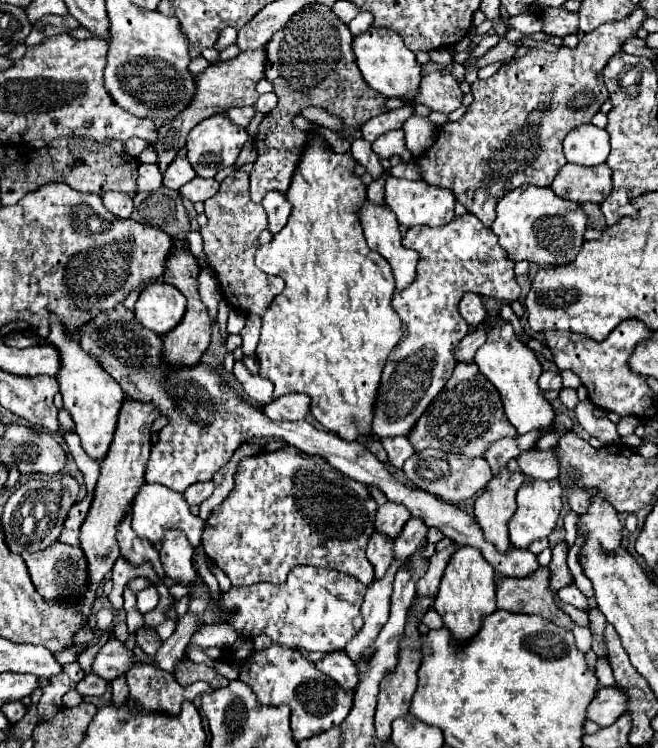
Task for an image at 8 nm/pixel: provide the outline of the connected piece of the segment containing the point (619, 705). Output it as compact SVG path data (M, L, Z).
M618 685L602 687L596 699L588 707L588 719L596 721L600 727L608 727L622 713L626 713L626 705L628 705L628 695L620 691Z

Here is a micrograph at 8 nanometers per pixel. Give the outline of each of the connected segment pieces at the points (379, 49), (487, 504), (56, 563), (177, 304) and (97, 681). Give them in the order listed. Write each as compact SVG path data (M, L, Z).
M372 25L368 31L354 37L352 49L354 49L354 55L356 55L358 69L362 71L362 77L372 89L380 91L386 97L402 97L402 99L406 99L414 107L416 115L422 115L422 117L430 115L428 107L420 107L418 103L414 103L414 93L416 93L416 89L420 85L420 79L422 79L420 77L422 69L420 69L420 65L416 61L416 55L406 49L404 41L400 39L400 35L396 31Z
M506 465L500 467L500 473L494 475L484 492L474 503L474 515L478 525L482 527L488 541L496 543L500 551L508 551L512 547L508 539L508 521L516 511L516 491L524 483L524 473L512 473Z
M52 543L48 549L38 551L38 553L22 553L22 559L28 567L28 573L32 577L32 583L44 599L70 599L78 601L82 597L82 591L86 591L88 583L88 573L86 573L86 559L80 551L80 547L68 547L64 543Z
M154 283L146 287L134 307L136 319L150 331L166 335L184 317L186 299L168 283Z
M86 673L84 675L84 679L76 685L76 691L80 693L80 695L90 695L90 697L100 697L100 695L104 695L104 691L106 691L106 687L108 687L108 681L104 681L104 679L100 679L98 675L92 675L92 673Z

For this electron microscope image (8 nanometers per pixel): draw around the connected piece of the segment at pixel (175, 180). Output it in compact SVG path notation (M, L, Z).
M176 157L172 161L172 165L164 173L164 185L170 187L170 189L180 189L182 185L186 185L188 181L192 181L194 177L196 177L196 171L188 163L188 159Z

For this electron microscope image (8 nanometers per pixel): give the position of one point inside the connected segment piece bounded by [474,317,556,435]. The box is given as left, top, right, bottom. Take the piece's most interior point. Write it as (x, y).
(513, 368)

